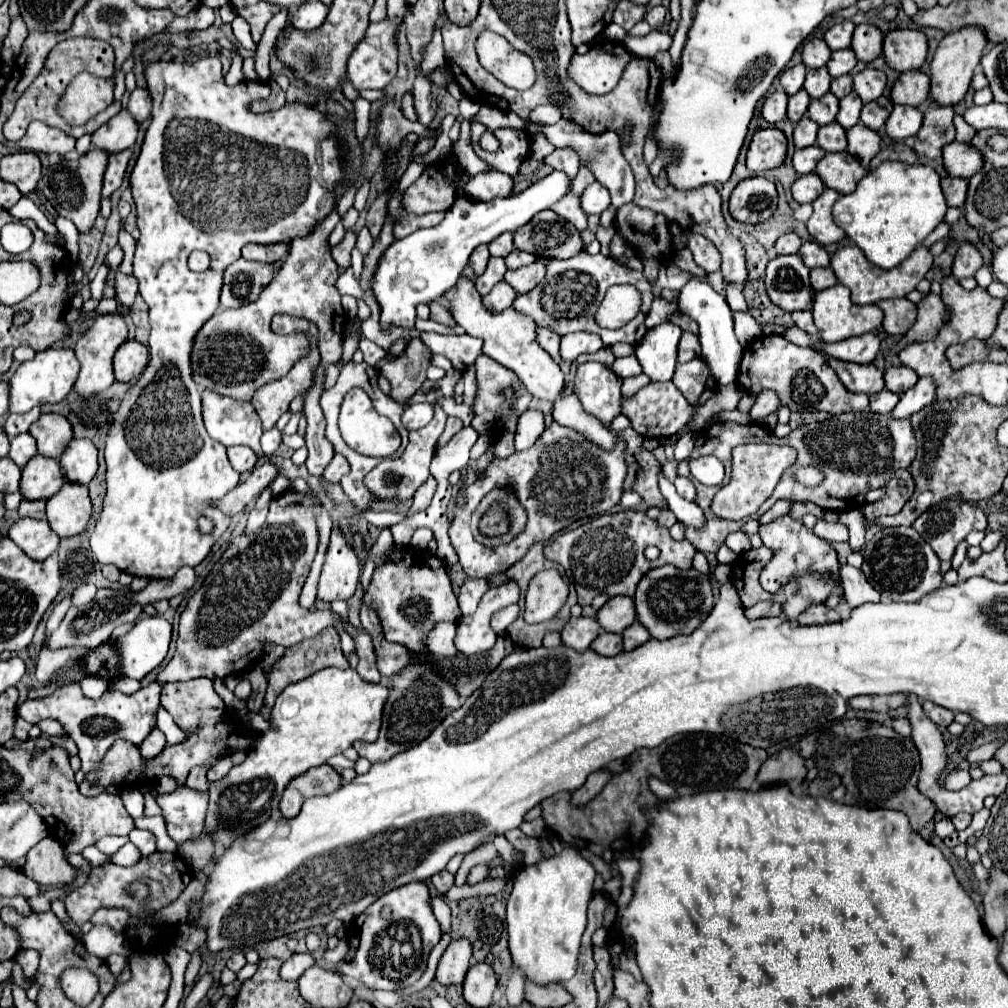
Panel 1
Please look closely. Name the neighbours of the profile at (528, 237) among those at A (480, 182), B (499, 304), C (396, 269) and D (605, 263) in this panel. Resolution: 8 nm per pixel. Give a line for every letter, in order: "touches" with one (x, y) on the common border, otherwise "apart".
A: apart
B: apart
C: touches (531, 218)
D: touches (566, 258)

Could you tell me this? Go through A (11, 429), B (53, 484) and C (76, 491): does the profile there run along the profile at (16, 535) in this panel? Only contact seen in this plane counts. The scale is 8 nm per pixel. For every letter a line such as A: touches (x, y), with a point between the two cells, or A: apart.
A: apart
B: apart
C: touches (52, 529)

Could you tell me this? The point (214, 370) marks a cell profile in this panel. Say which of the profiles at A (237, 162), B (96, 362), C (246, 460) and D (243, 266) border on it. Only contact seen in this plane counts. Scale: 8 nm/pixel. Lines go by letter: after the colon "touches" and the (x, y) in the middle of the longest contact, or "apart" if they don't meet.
A: touches (192, 351)
B: apart
C: apart
D: touches (255, 300)

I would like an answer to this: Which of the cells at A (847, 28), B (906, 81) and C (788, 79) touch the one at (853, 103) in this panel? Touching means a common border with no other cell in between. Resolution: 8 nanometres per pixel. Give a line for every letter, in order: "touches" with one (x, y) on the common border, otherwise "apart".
A: apart
B: apart
C: apart

